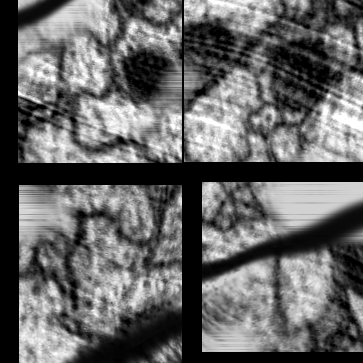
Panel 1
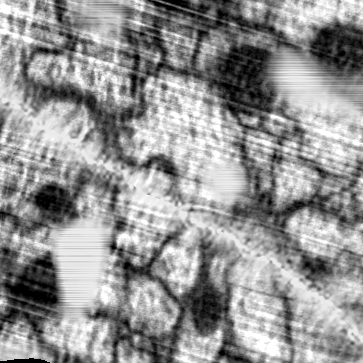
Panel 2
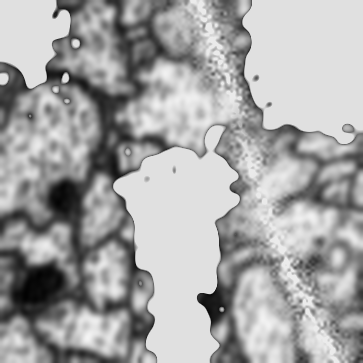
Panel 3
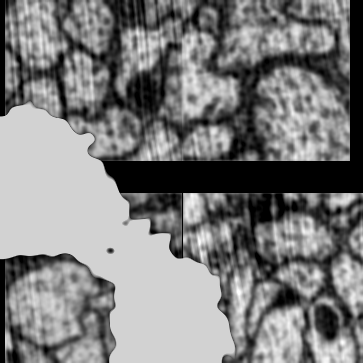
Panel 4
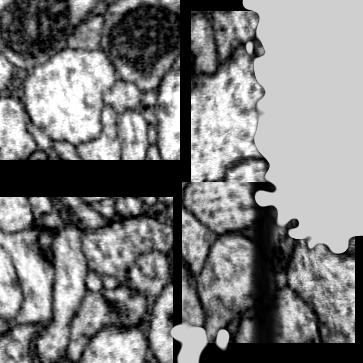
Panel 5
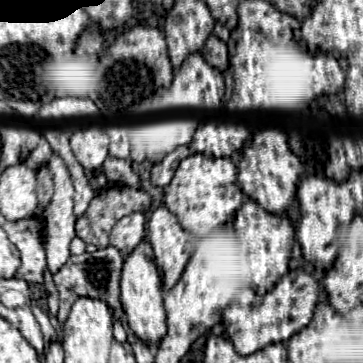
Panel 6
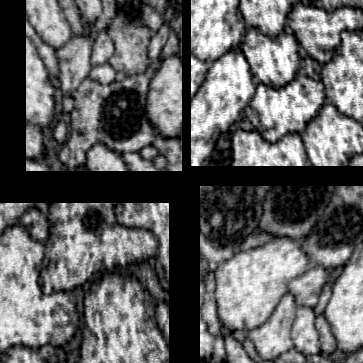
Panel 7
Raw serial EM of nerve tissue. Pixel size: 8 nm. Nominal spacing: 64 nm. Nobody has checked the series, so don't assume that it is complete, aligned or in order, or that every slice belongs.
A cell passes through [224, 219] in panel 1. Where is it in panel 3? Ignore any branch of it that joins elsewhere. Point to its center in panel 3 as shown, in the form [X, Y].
[336, 192]

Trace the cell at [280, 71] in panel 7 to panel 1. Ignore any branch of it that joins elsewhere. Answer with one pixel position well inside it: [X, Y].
[87, 70]

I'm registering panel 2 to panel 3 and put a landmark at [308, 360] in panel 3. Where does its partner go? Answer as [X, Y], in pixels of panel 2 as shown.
[302, 355]

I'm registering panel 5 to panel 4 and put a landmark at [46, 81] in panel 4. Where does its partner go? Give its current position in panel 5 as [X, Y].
[236, 244]

